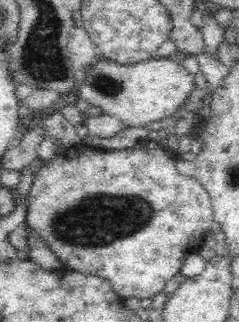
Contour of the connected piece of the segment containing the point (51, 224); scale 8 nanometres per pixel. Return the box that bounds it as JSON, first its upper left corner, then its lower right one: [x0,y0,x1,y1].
[25,136,215,299]

